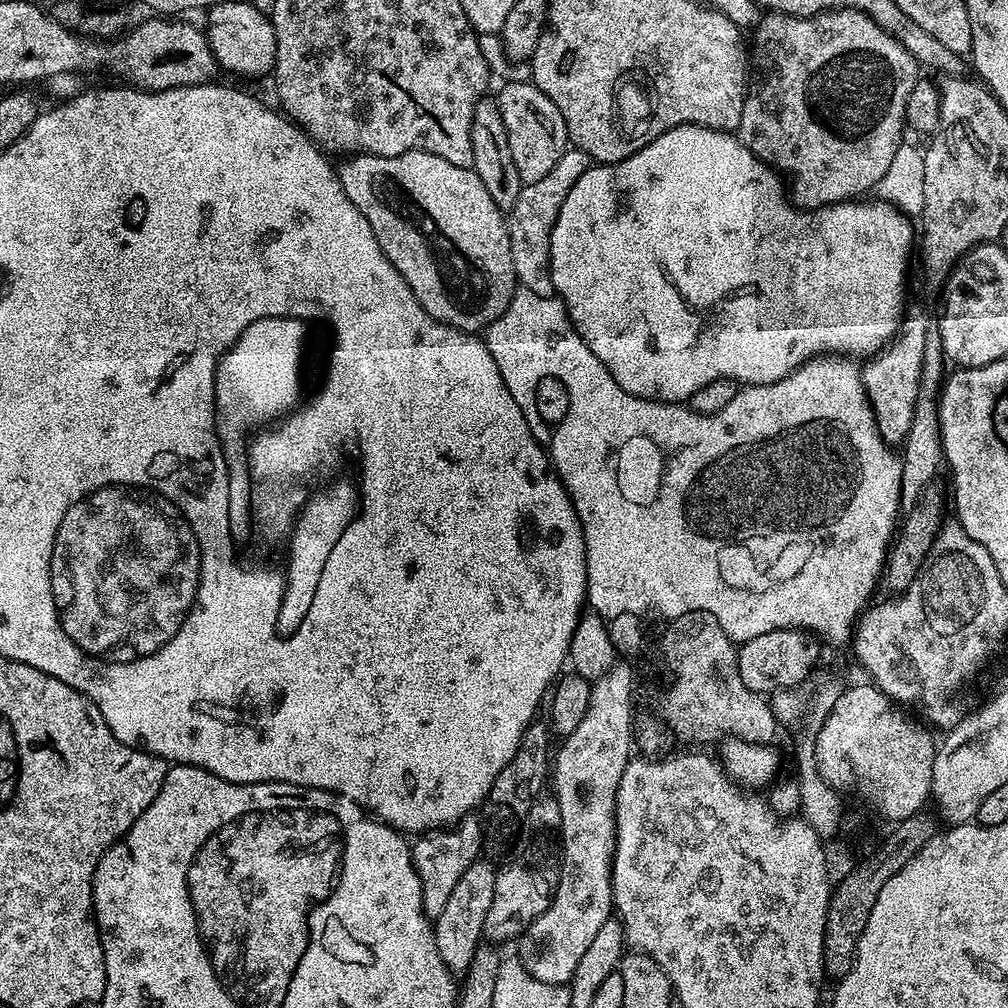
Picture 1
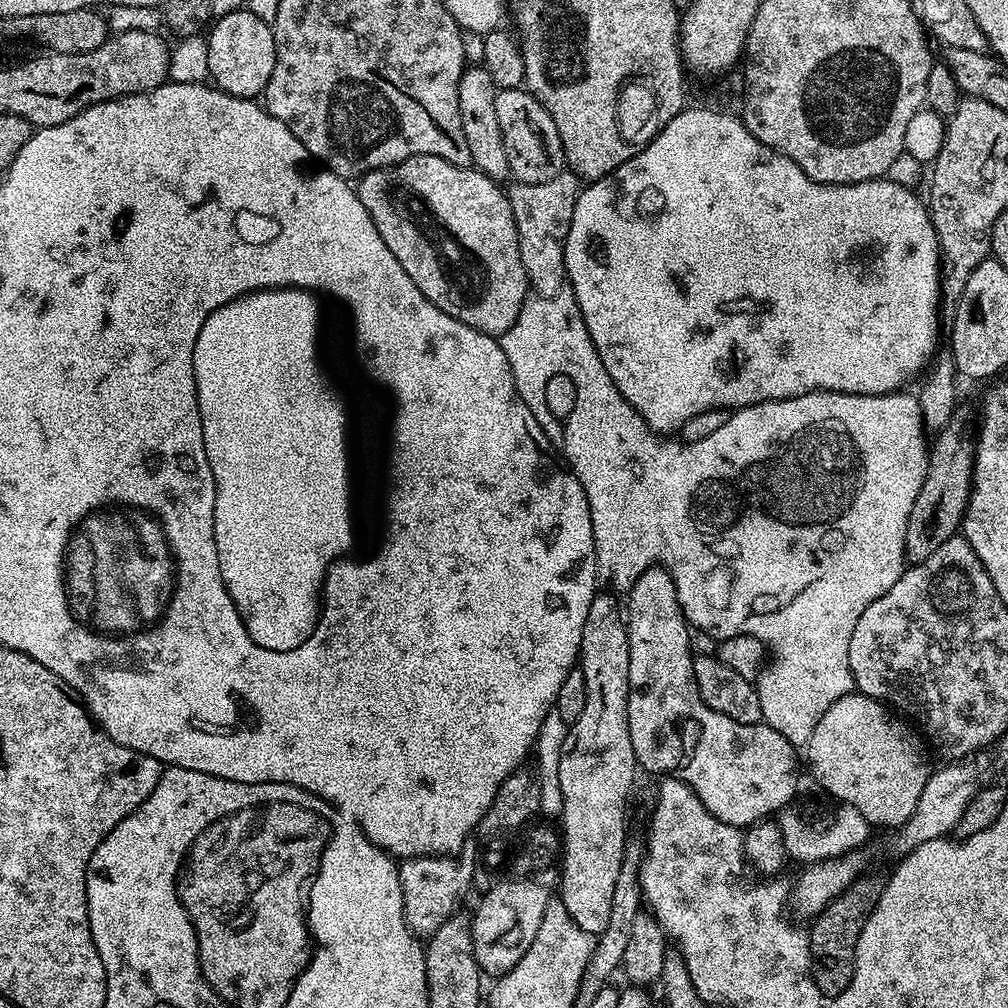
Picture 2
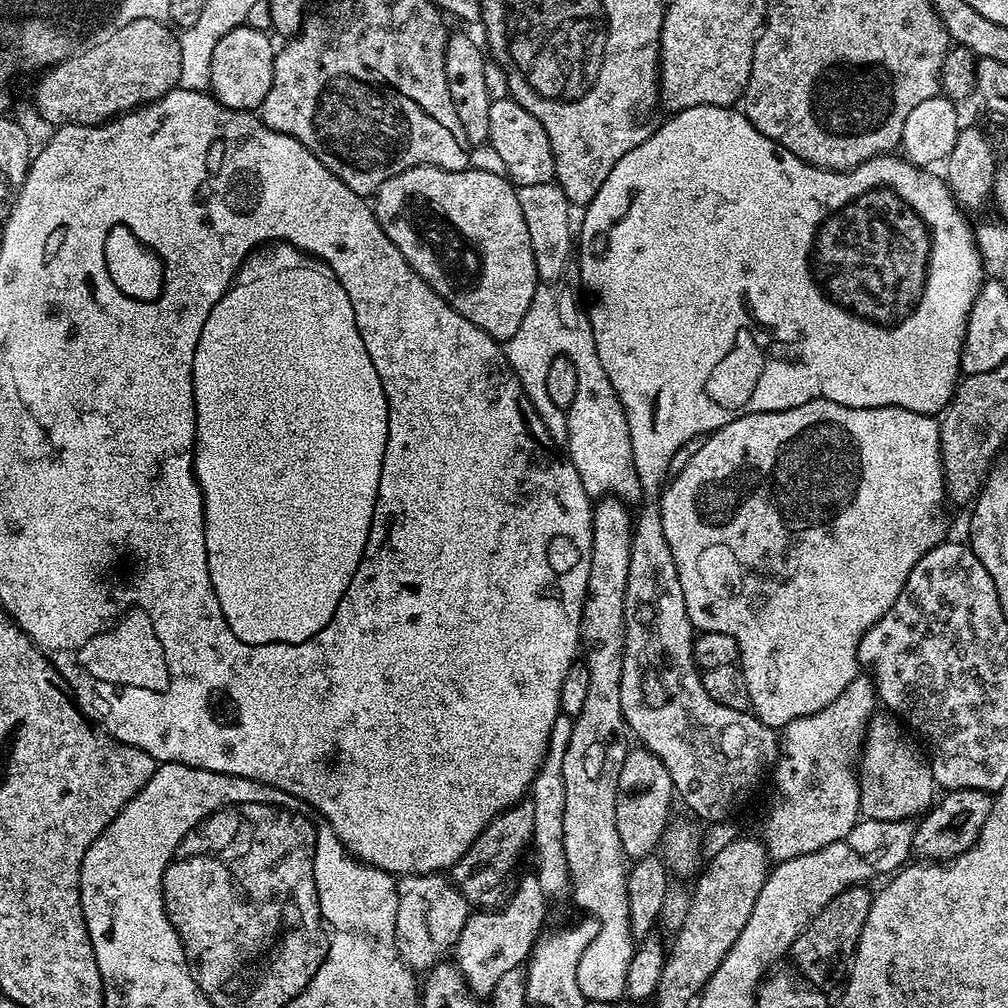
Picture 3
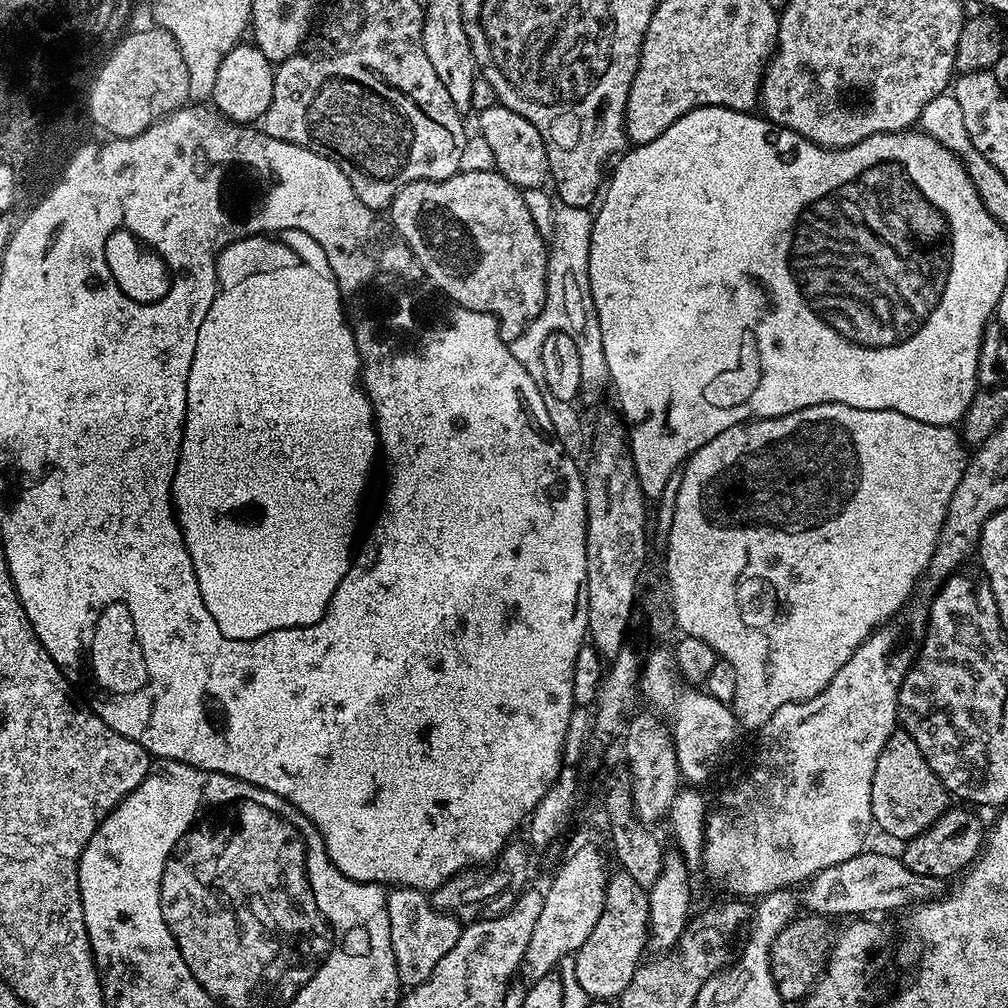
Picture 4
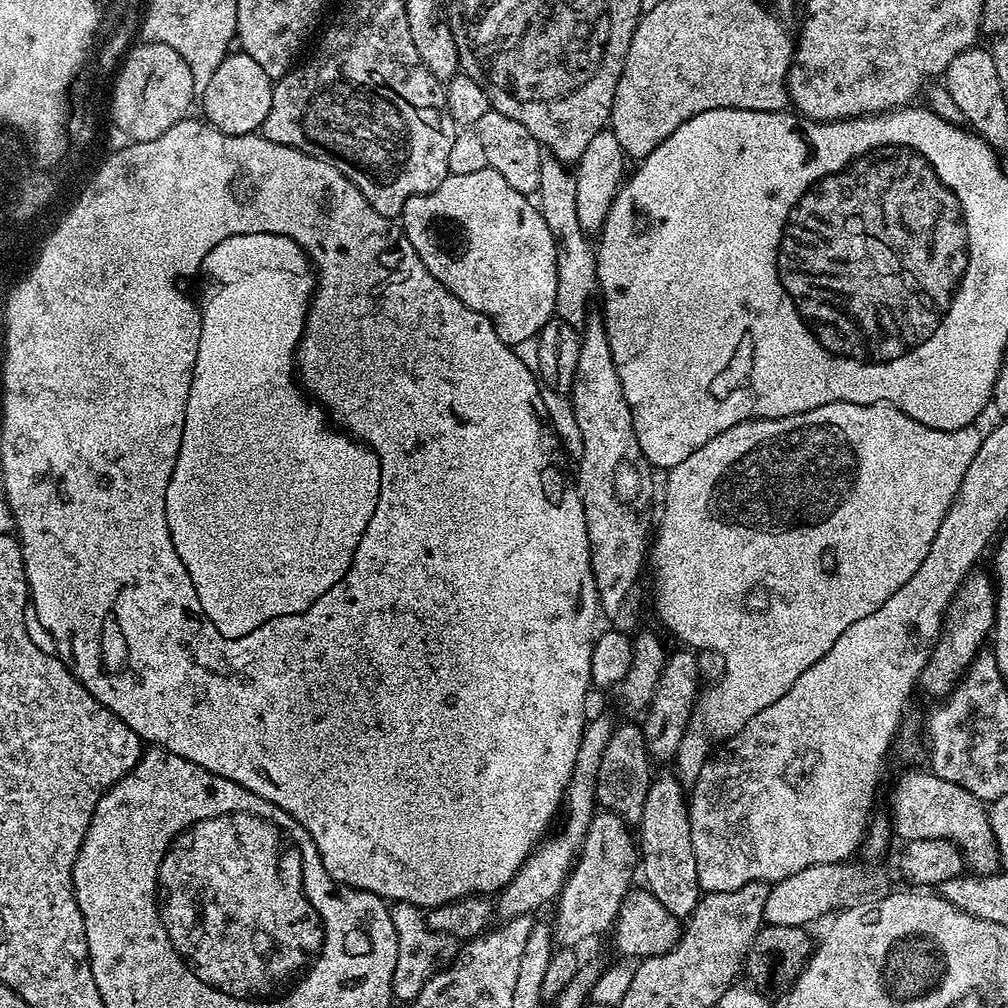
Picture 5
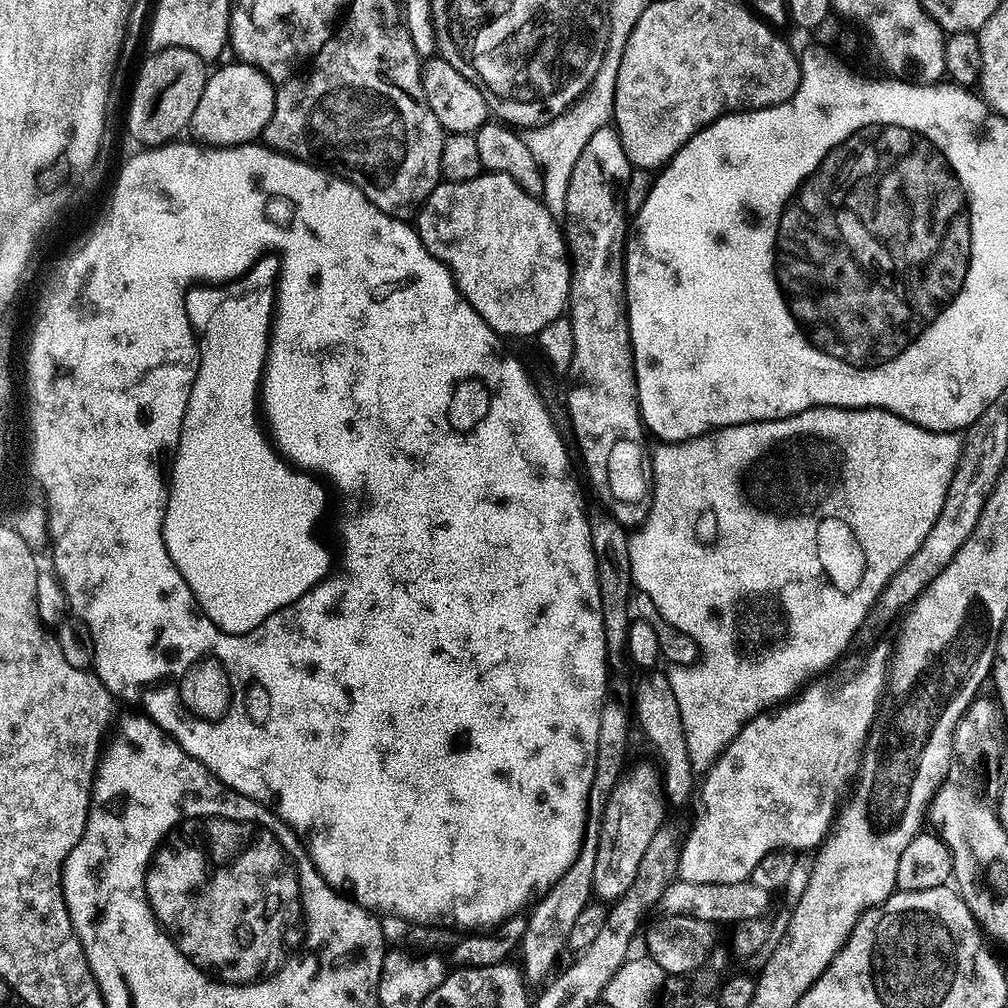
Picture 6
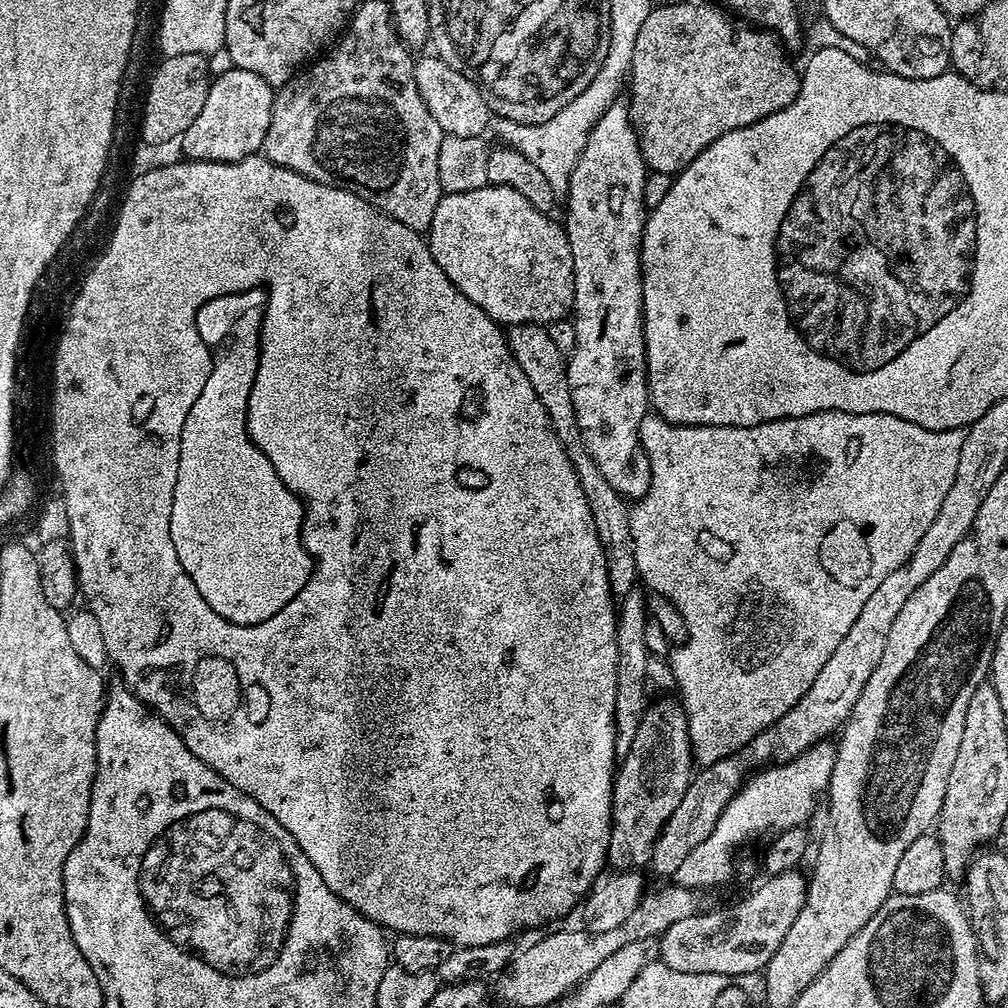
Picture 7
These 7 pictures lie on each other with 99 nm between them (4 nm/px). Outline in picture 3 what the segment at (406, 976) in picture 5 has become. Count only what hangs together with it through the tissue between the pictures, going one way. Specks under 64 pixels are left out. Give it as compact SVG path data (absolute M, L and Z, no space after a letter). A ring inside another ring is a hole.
M439 872L400 876L396 882L398 918L396 919L396 949L404 964L413 973L424 974L441 963L455 949L470 915L468 899L447 875Z

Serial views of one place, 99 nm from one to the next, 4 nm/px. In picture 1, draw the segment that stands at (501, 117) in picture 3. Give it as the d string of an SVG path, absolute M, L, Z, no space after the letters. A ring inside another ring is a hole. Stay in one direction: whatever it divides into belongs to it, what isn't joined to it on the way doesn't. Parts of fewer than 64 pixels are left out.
M524 80L510 81L498 97L502 121L506 124L510 140L511 157L514 158L515 169L523 185L545 178L570 148L566 122L562 122L558 106L554 106L554 102L550 102L550 98L546 98L536 84Z

